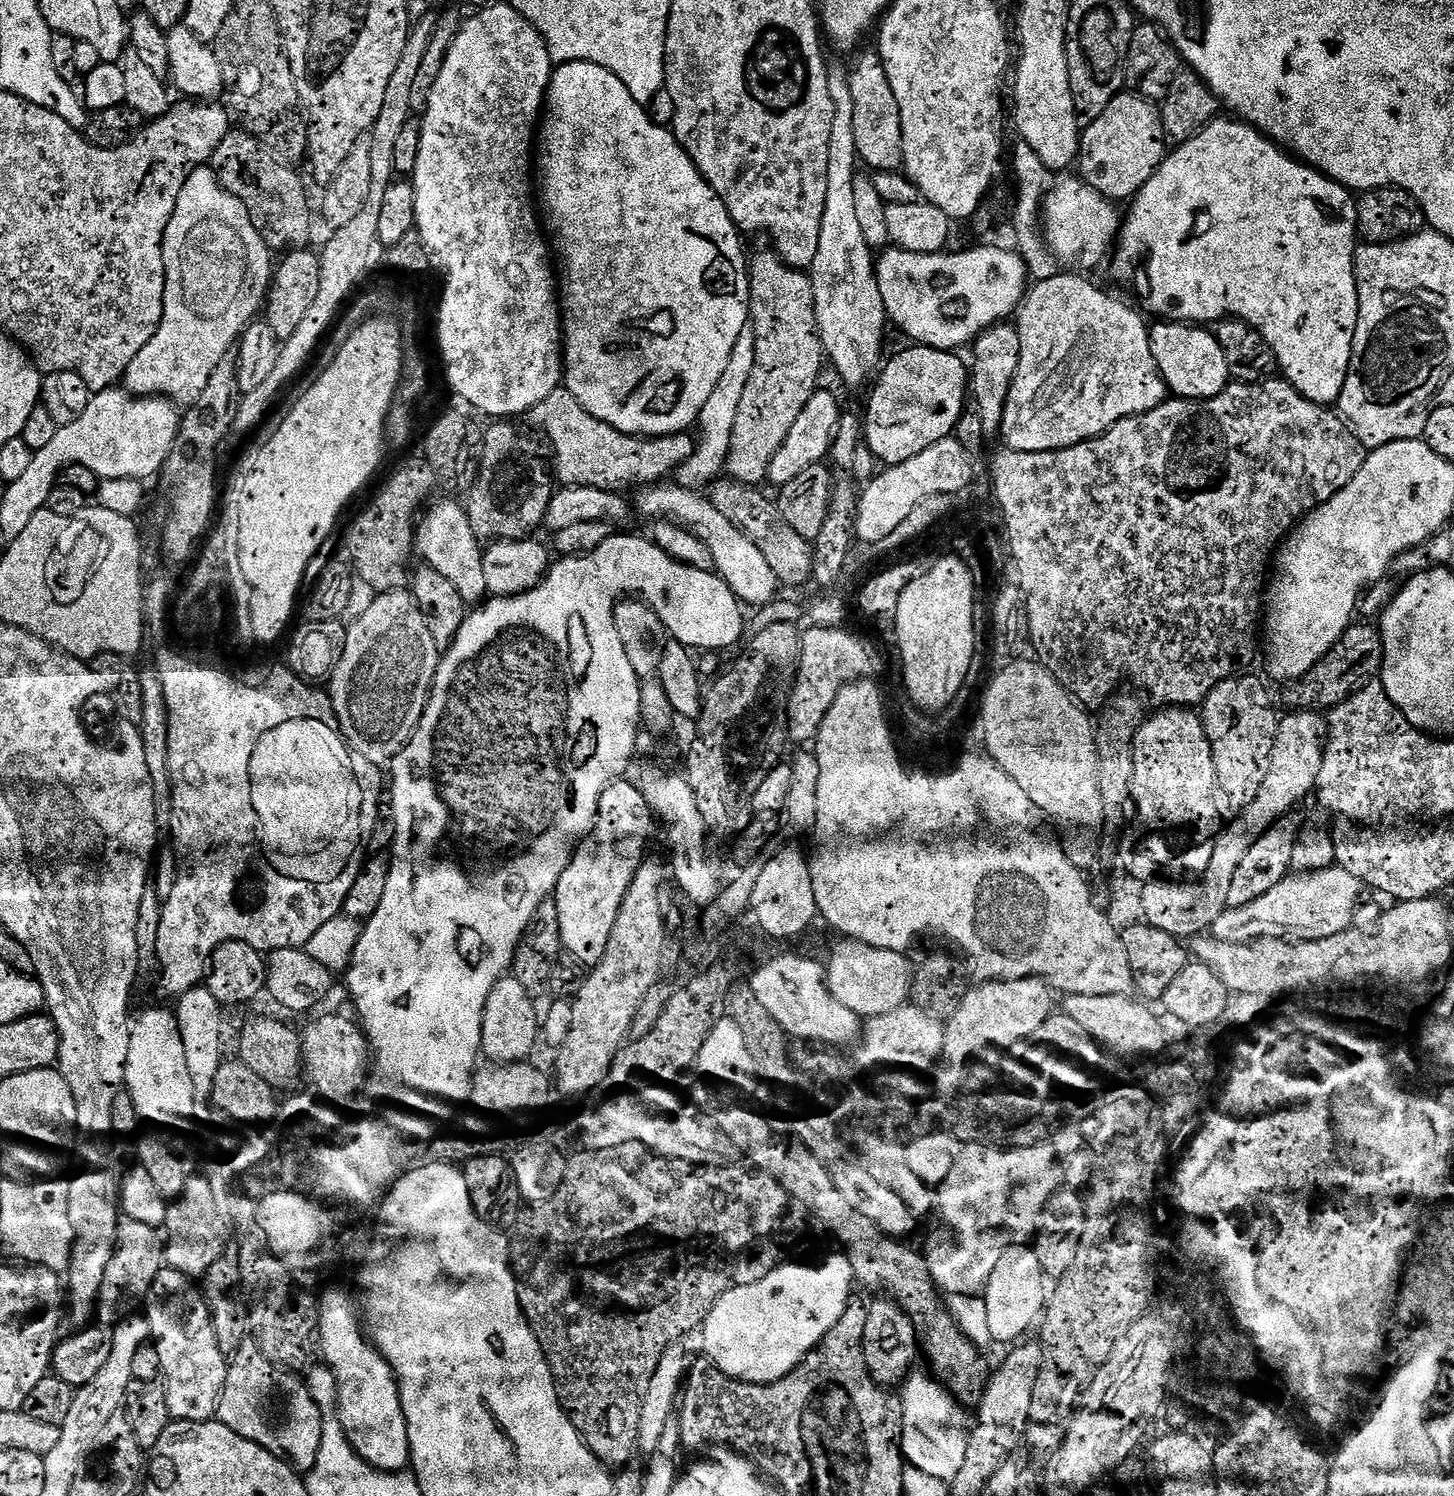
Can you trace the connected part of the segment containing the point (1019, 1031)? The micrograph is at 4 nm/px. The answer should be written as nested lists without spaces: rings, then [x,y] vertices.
[[[1028,976],[1025,980],[985,980],[977,983],[975,986],[969,987],[968,993],[962,998],[962,1002],[958,1002],[958,1006],[953,1008],[944,1024],[944,1045],[942,1046],[942,1054],[934,1065],[934,1073],[936,1072],[936,1084],[941,1088],[944,1094],[963,1094],[965,1092],[975,1092],[983,1089],[996,1076],[996,1071],[1001,1071],[1002,1065],[1006,1059],[1006,1054],[1011,1053],[1012,1047],[1018,1042],[1025,1040],[1030,1034],[1034,1034],[1034,1030],[1038,1030],[1038,1026],[1042,1026],[1049,1018],[1054,1015],[1052,1008],[1052,996],[1054,997],[1054,989],[1047,980],[1041,980],[1038,976]]]

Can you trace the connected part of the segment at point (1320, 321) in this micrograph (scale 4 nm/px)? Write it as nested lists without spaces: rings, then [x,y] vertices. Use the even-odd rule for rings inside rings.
[[[1217,118],[1202,129],[1194,138],[1190,138],[1185,144],[1179,145],[1176,152],[1169,151],[1164,157],[1164,161],[1158,166],[1158,170],[1150,178],[1150,182],[1146,182],[1146,186],[1142,186],[1142,190],[1137,192],[1134,199],[1131,201],[1128,216],[1123,217],[1118,233],[1118,239],[1114,244],[1114,251],[1110,256],[1110,265],[1112,264],[1112,276],[1120,284],[1128,284],[1132,280],[1134,287],[1140,291],[1140,296],[1144,299],[1144,304],[1150,311],[1156,315],[1156,318],[1163,318],[1168,322],[1187,322],[1193,326],[1212,326],[1217,322],[1233,319],[1244,320],[1250,326],[1254,326],[1262,334],[1262,338],[1266,338],[1266,342],[1270,346],[1270,350],[1274,350],[1276,355],[1276,362],[1279,371],[1282,373],[1283,379],[1304,395],[1308,400],[1313,400],[1315,404],[1323,404],[1325,406],[1332,406],[1337,403],[1342,394],[1342,386],[1348,377],[1348,367],[1350,366],[1350,358],[1352,357],[1352,347],[1354,346],[1354,330],[1358,326],[1358,290],[1356,289],[1356,249],[1358,247],[1358,233],[1356,231],[1356,200],[1353,193],[1347,188],[1343,188],[1338,182],[1334,182],[1329,176],[1322,172],[1317,172],[1311,164],[1301,162],[1295,155],[1289,154],[1281,145],[1271,141],[1263,132],[1253,128],[1250,124],[1245,124],[1239,118],[1231,118],[1232,120],[1223,120]]]

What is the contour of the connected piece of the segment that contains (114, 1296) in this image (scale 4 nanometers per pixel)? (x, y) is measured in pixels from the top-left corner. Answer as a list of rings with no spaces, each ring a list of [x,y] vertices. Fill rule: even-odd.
[[[123,1215],[119,1220],[115,1238],[115,1253],[106,1268],[97,1304],[96,1318],[103,1327],[119,1324],[137,1309],[135,1307],[139,1302],[141,1305],[147,1299],[154,1278],[158,1276],[166,1262],[166,1242],[155,1228]]]

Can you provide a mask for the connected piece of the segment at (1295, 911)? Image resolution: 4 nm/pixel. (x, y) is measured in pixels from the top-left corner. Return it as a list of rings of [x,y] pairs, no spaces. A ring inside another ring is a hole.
[[[1338,866],[1317,872],[1296,872],[1278,882],[1274,890],[1254,898],[1254,902],[1225,908],[1212,923],[1210,932],[1217,940],[1235,944],[1246,944],[1250,940],[1259,940],[1261,936],[1295,938],[1297,941],[1328,938],[1353,927],[1353,916],[1362,900],[1360,891],[1360,880]]]

